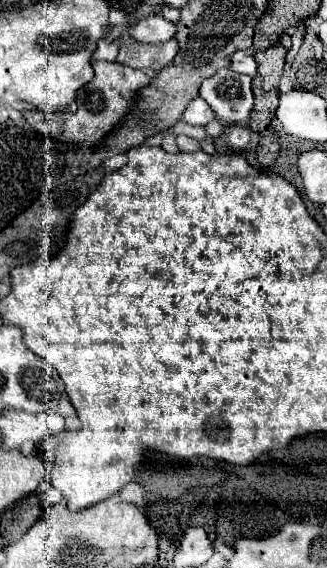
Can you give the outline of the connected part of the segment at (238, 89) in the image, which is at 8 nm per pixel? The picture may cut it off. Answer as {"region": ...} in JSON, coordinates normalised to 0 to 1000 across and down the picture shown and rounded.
{"region":[[[700,120],[664,123],[609,155],[609,169],[645,187],[657,204],[682,215],[755,215],[774,194],[768,134],[725,130]]]}

